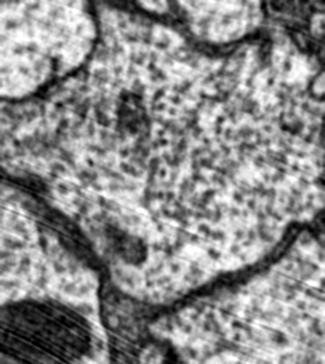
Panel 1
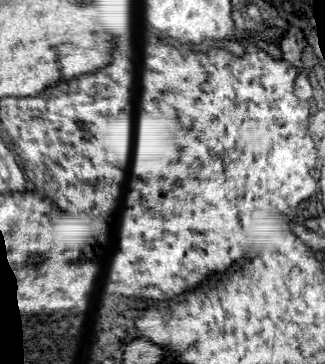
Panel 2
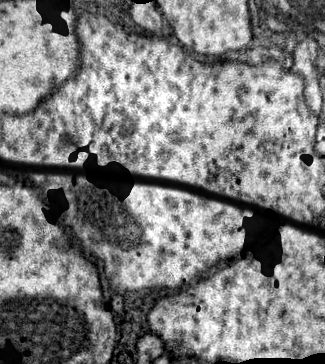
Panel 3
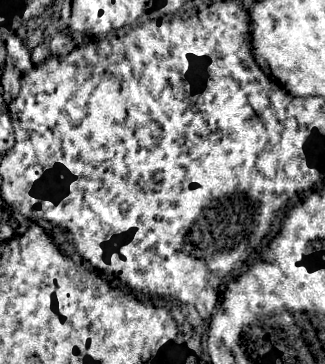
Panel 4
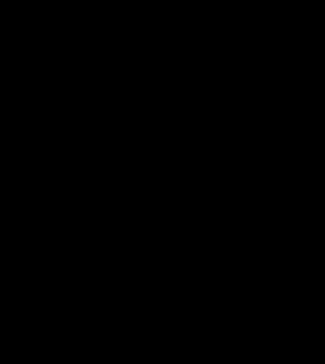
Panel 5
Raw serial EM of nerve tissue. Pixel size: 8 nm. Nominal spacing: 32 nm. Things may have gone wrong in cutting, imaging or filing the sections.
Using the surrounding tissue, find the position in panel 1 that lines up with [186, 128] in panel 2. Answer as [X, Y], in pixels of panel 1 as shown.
[187, 125]

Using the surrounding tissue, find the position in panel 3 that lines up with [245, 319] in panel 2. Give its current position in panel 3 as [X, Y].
[250, 300]

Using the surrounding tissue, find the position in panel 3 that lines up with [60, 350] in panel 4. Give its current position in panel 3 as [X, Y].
[268, 338]

